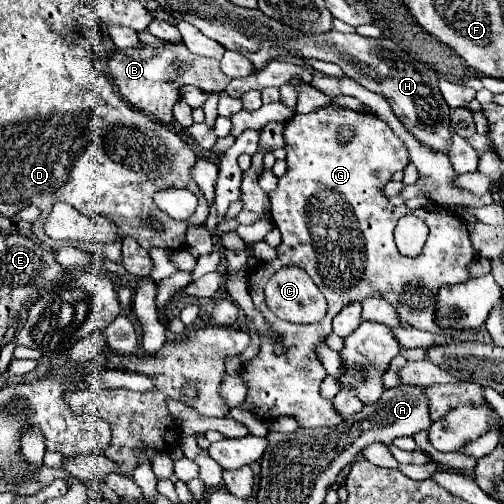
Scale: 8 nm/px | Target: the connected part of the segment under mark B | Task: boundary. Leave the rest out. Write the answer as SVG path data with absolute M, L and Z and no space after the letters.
M141 44L137 48L129 50L115 50L107 58L109 76L113 78L119 94L135 108L143 110L149 116L155 116L161 124L173 122L173 107L175 102L181 100L181 86L191 84L195 88L201 88L203 92L221 92L227 88L229 80L221 68L219 62L205 56L195 56L187 50L185 44L165 44L165 46L147 46Z

